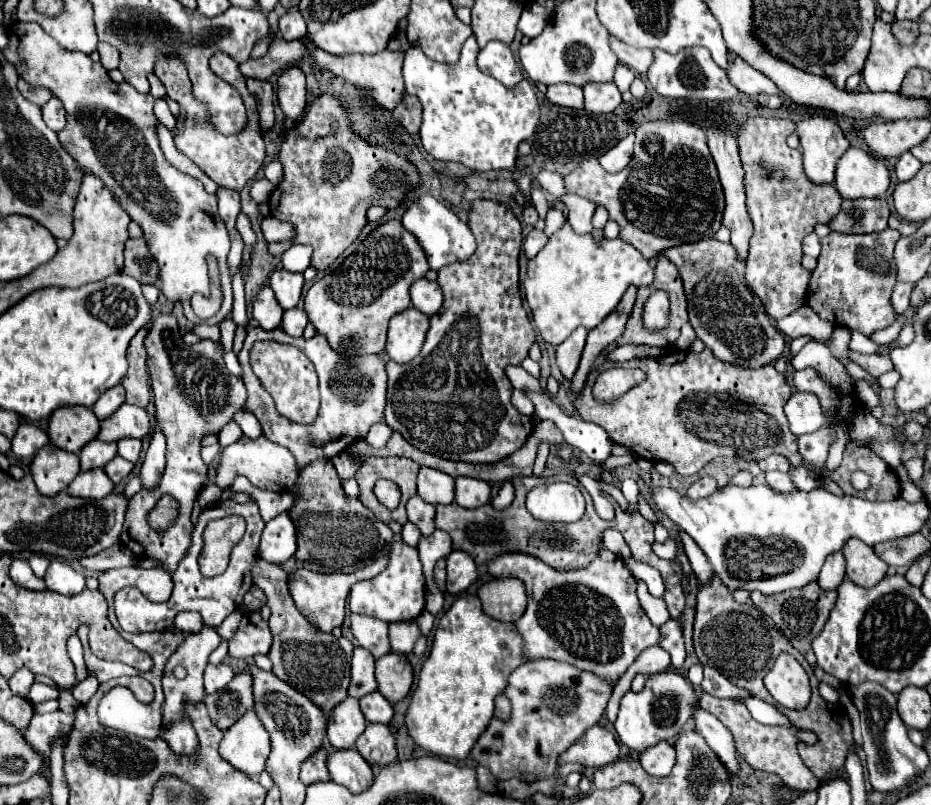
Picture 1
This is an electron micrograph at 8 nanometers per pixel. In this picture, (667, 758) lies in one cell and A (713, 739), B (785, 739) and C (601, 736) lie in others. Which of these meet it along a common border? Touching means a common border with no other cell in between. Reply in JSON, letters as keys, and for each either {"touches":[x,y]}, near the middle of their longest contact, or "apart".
{"A":"apart","B":"apart","C":"apart"}

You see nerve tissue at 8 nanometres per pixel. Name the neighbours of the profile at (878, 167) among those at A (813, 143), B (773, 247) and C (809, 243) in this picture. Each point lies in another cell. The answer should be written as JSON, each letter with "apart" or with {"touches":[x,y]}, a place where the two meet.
{"A":{"touches":[837,163]},"B":{"touches":[837,191]},"C":"apart"}

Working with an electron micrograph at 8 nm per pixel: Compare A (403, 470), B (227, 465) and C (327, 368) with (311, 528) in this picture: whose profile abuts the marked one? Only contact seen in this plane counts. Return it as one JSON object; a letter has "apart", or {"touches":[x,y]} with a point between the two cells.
{"A":{"touches":[371,511]},"B":{"touches":[296,480]},"C":{"touches":[315,461]}}

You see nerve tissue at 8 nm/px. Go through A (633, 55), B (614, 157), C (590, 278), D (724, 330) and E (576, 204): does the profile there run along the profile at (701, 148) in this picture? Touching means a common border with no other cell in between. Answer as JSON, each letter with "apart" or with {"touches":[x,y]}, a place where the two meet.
{"A":"apart","B":{"touches":[624,166]},"C":{"touches":[634,247]},"D":{"touches":[683,243]},"E":{"touches":[583,197]}}

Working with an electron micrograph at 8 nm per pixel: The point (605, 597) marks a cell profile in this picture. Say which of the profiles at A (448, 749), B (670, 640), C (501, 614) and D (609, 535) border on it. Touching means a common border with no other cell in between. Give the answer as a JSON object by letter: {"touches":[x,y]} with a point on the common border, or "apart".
{"A":{"touches":[520,641]},"B":{"touches":[660,636]},"C":{"touches":[524,589]},"D":{"touches":[612,551]}}

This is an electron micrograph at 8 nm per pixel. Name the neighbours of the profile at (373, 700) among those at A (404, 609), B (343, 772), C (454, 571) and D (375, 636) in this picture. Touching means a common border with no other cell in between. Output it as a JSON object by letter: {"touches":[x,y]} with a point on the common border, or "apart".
{"A":"apart","B":"apart","C":"apart","D":"apart"}

